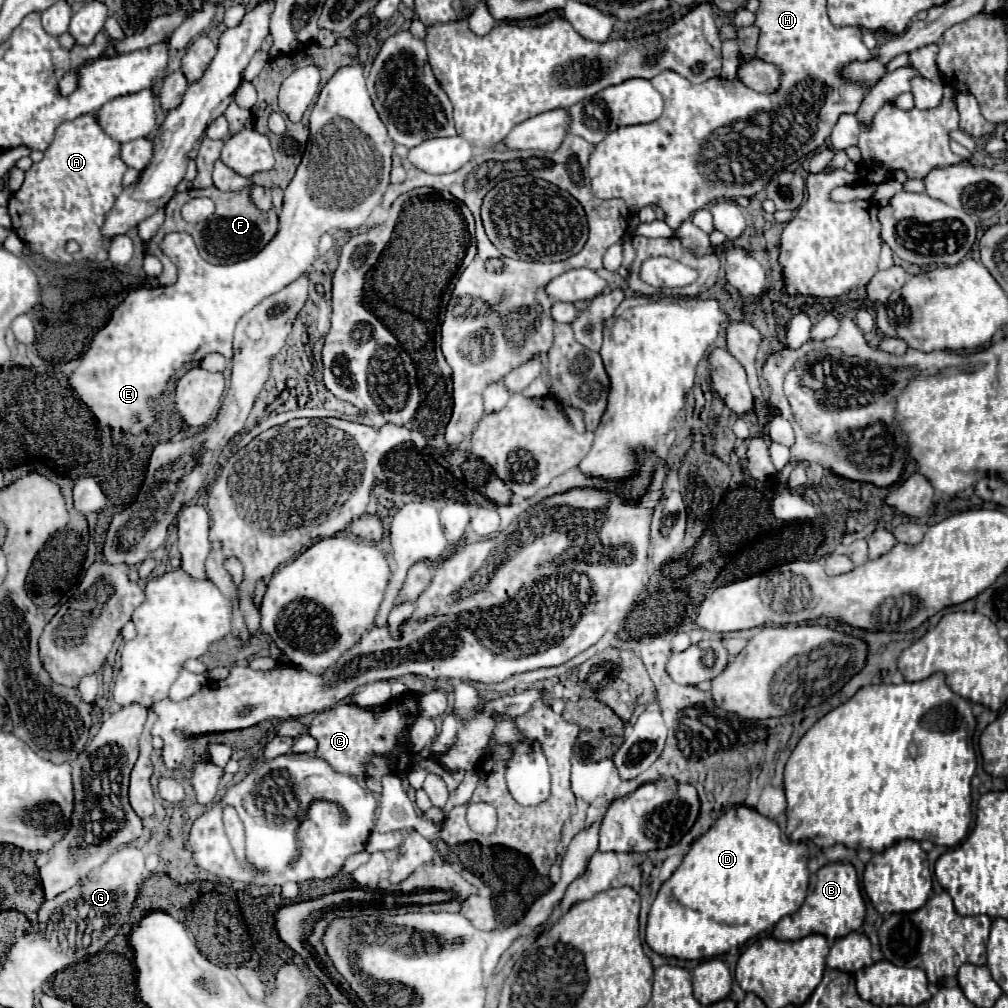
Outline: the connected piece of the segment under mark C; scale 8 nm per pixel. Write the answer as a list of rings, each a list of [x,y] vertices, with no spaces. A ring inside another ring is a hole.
[[[406,694],[398,700],[394,700],[394,706],[386,712],[366,712],[360,706],[354,704],[340,704],[332,710],[320,712],[308,732],[318,740],[318,750],[316,756],[324,758],[334,770],[342,774],[350,774],[354,778],[364,778],[366,764],[372,756],[382,754],[388,756],[392,762],[392,768],[406,766],[406,754],[410,752],[408,748],[408,726],[414,722],[418,708],[416,708],[416,698],[412,694]]]

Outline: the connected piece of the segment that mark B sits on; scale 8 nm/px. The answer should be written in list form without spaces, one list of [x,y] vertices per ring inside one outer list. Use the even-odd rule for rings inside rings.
[[[832,862],[822,866],[816,874],[810,876],[808,896],[800,910],[782,918],[776,926],[772,936],[778,940],[800,940],[812,932],[826,936],[828,940],[842,938],[854,930],[858,930],[866,916],[866,904],[860,894],[858,876],[850,862]]]

